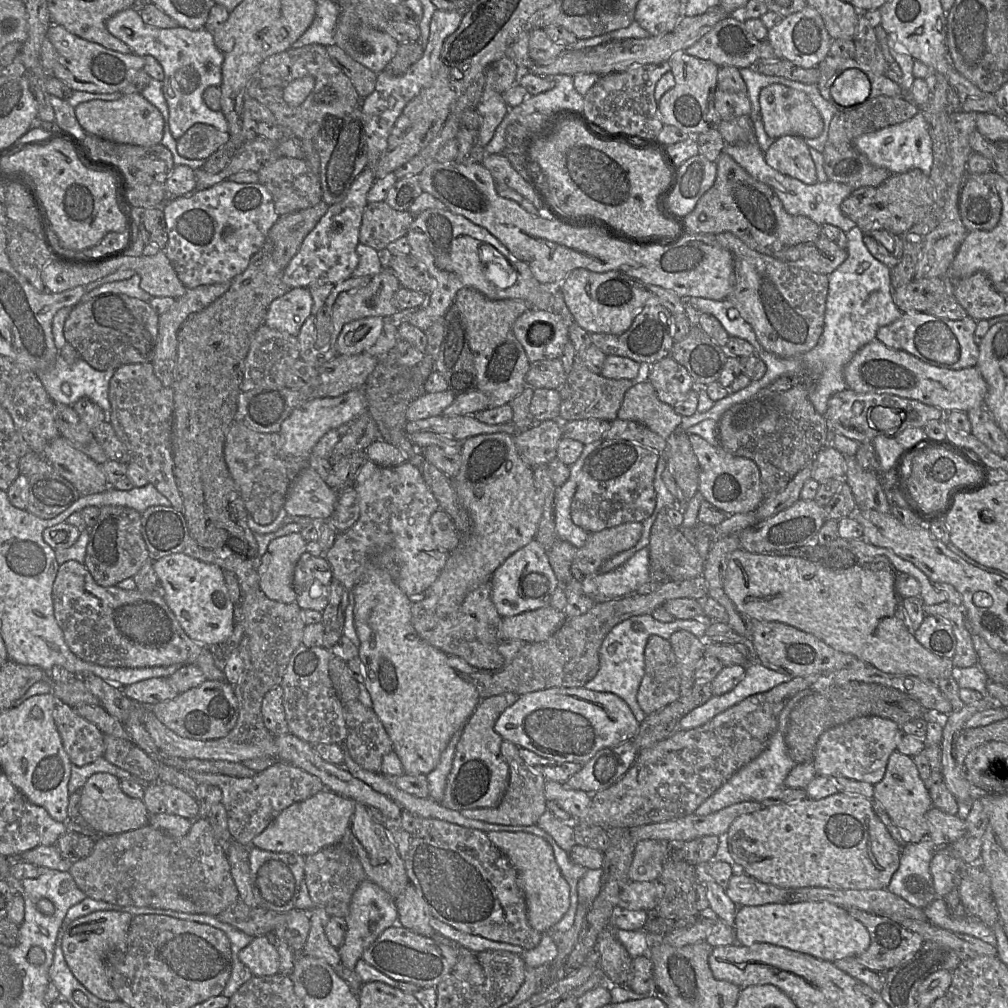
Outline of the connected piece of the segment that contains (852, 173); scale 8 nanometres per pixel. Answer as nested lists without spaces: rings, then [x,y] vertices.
[[[878,96],[867,100],[860,107],[850,111],[837,111],[833,116],[829,134],[823,151],[824,170],[830,181],[846,184],[854,189],[864,186],[877,186],[892,174],[881,167],[874,166],[867,157],[854,146],[854,140],[866,133],[874,132],[907,121],[921,113],[920,108],[909,97]]]

